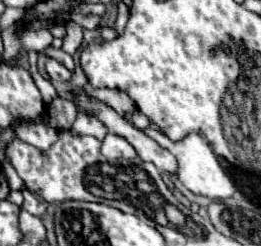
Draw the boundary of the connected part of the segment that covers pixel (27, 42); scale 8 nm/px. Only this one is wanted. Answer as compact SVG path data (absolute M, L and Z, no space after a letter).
M24 29L22 33L22 49L28 51L42 51L46 45L52 43L52 35L48 29L40 29L40 31L32 31L32 29Z

